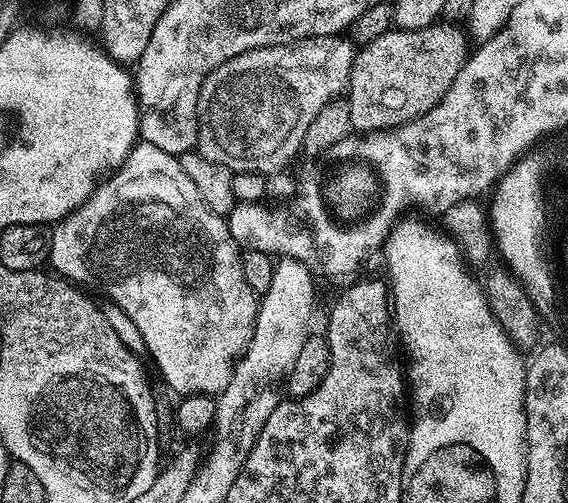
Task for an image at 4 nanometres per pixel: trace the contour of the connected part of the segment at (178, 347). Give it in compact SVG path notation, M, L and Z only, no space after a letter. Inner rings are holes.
M139 141L130 151L130 155L121 168L95 186L94 191L90 193L90 198L84 200L84 204L80 208L76 208L70 215L57 223L53 227L53 231L52 248L48 259L49 265L51 267L54 265L52 267L53 273L79 288L86 288L86 285L90 285L91 291L99 290L105 301L122 308L125 315L136 324L141 335L144 336L149 357L154 358L163 380L175 390L175 395L209 394L217 396L222 393L224 388L228 388L234 375L234 365L242 359L252 340L260 298L254 293L244 276L242 254L230 231L229 221L223 215L212 212L212 208L208 208L208 204L204 204L204 196L200 196L196 184L192 184L191 177L184 172L181 161L175 155L156 148L156 144Z

